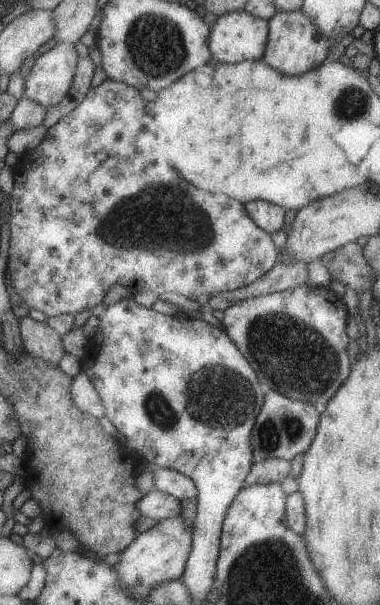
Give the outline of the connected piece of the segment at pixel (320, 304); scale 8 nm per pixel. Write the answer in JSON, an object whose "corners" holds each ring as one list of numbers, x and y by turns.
{"corners":[[303,284,288,290,238,301,223,313,221,327,245,361,249,362,257,374,258,382,267,385,279,395,310,403,322,412,329,398,339,389,344,379,347,379,350,371,347,343,350,339,347,338,345,326,349,313,341,297,333,293,329,287]]}

